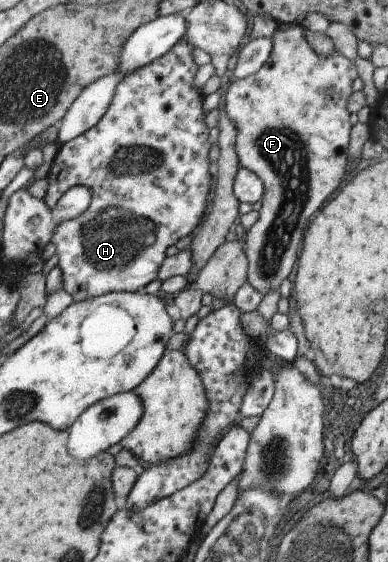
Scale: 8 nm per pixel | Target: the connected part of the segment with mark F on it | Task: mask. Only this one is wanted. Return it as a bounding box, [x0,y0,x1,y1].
[224,23,357,296]

